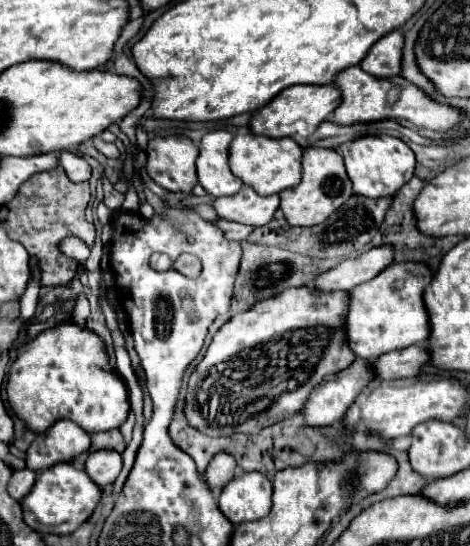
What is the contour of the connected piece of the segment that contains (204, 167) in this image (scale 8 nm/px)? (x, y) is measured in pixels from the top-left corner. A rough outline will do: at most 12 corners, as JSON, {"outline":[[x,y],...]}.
{"outline":[[228,131],[202,137],[200,185],[214,197],[236,195],[228,167]]}

